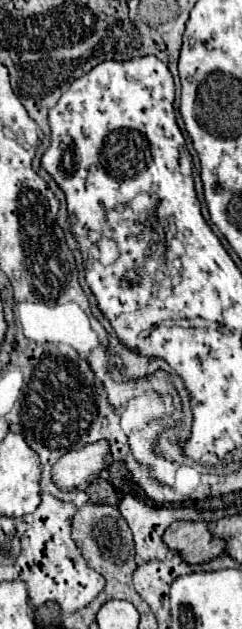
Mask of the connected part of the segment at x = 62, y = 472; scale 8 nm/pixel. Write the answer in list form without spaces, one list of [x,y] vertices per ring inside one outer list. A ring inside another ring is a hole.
[[[99,440],[95,444],[87,444],[79,450],[71,450],[61,456],[51,468],[51,480],[61,490],[77,490],[83,484],[95,482],[105,470],[105,454],[109,452],[109,444]]]

